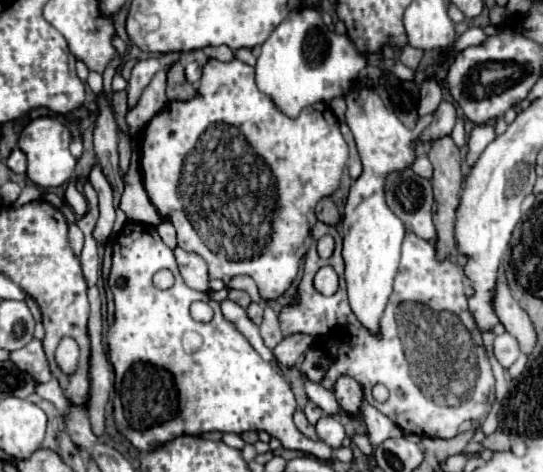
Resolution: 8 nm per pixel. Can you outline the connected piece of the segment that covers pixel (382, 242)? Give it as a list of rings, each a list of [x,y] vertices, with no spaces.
[[[370,87],[350,91],[346,93],[344,99],[348,103],[346,123],[354,135],[364,167],[362,175],[350,187],[342,219],[342,231],[344,231],[342,257],[346,263],[346,285],[354,315],[370,331],[378,331],[378,321],[392,293],[392,281],[400,263],[400,245],[404,229],[404,223],[386,205],[384,185],[390,173],[410,169],[412,163],[416,161],[418,133],[414,129],[404,127],[404,123],[392,111],[386,109],[380,95]]]

